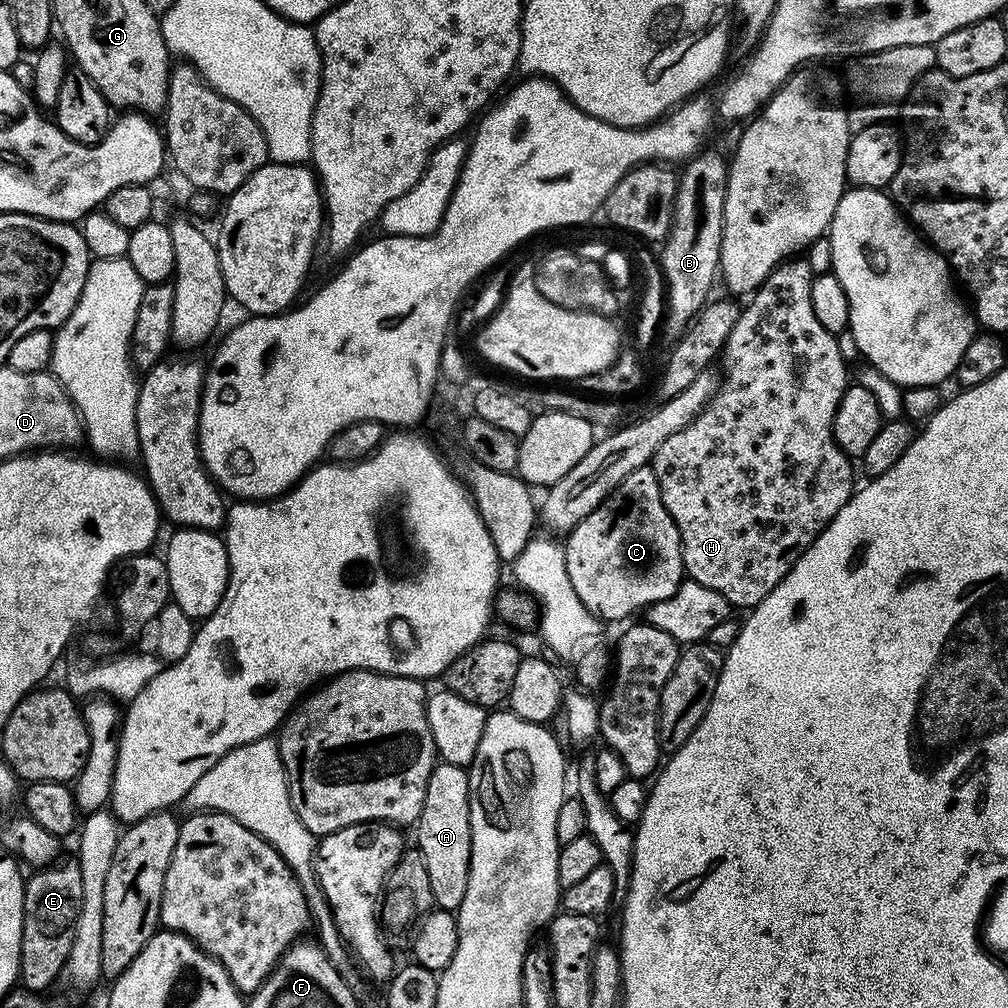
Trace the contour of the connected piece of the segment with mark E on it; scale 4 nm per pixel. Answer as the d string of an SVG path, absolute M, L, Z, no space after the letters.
M76 862L72 864L57 863L55 866L42 868L33 871L32 875L24 881L24 925L22 926L22 942L20 943L20 974L19 979L24 980L23 987L29 992L37 994L43 993L43 988L48 988L53 983L54 985L59 981L60 971L62 966L66 962L66 958L70 954L70 942L74 942L74 930L76 929L76 923L78 922L78 914L80 913L80 907L82 906L82 874L80 873L80 865Z

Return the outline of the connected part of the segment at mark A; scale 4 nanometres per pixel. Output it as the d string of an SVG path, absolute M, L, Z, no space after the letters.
M440 762L432 769L422 814L414 831L415 843L422 858L426 858L426 871L430 873L432 903L437 909L455 913L462 906L462 898L466 898L472 853L468 773L461 765Z

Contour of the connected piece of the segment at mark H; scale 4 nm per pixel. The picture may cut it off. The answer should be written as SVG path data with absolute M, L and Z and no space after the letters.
M789 258L783 264L776 265L775 270L760 285L759 291L749 299L753 300L748 305L743 305L739 318L730 330L728 340L722 349L724 372L722 371L716 395L701 410L696 420L690 422L680 433L671 434L670 438L659 446L650 463L652 473L658 478L662 502L680 531L687 579L698 582L710 590L718 590L718 594L722 594L722 598L726 598L726 602L733 609L751 610L768 597L774 586L778 586L778 582L782 582L782 578L786 578L789 570L796 565L800 555L815 542L820 531L836 517L842 506L846 506L858 484L852 477L853 461L838 446L832 429L838 402L844 391L850 387L848 368L844 365L844 356L840 353L839 342L836 341L839 339L833 332L826 330L826 326L822 326L818 318L814 318L813 308L810 306L813 279L814 273L807 259Z

